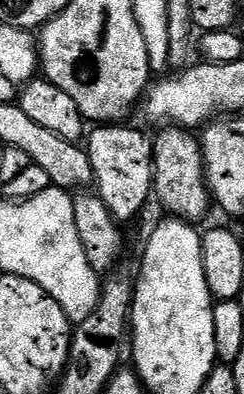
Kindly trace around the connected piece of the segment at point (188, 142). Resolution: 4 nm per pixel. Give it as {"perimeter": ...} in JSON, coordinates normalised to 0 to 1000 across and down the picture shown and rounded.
{"perimeter":[[[676,322],[639,340],[627,363],[627,490],[680,530],[697,553],[811,566],[840,551],[857,520],[865,530],[865,492],[857,462],[840,457],[840,396],[824,388],[824,360],[787,348],[758,322]]]}

